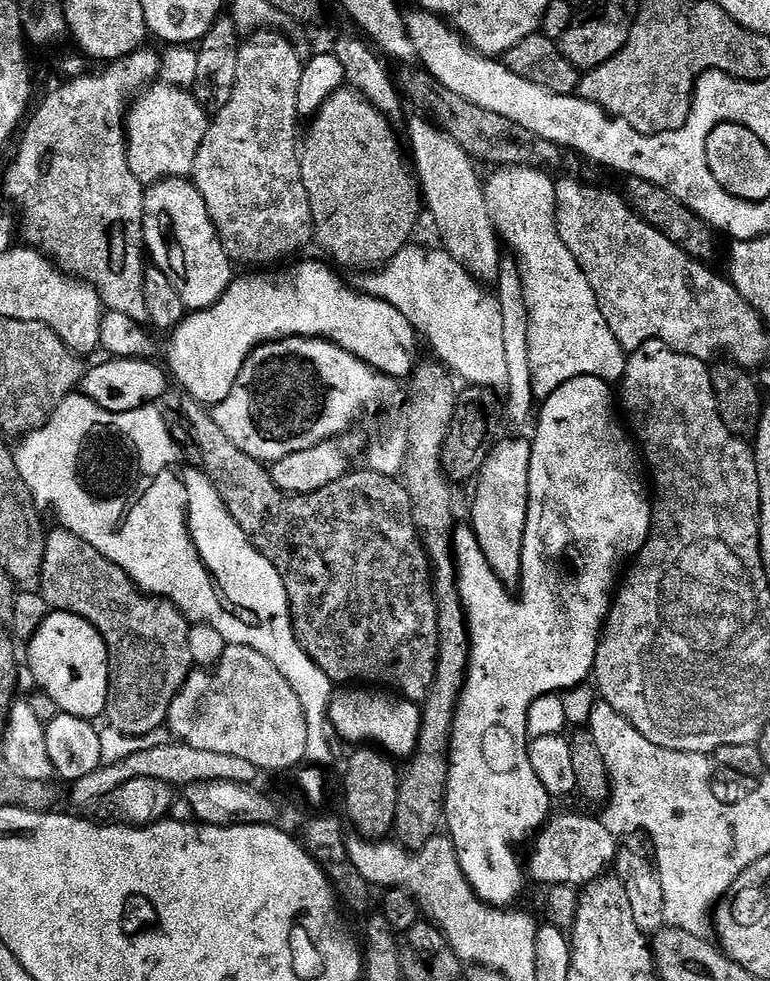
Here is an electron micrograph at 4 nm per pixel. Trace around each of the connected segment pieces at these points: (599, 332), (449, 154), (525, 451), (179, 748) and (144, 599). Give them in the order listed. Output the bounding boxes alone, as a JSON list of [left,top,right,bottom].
[[503,204,628,402],[408,121,502,281],[470,438,532,588],[71,743,258,806],[38,531,193,736]]

